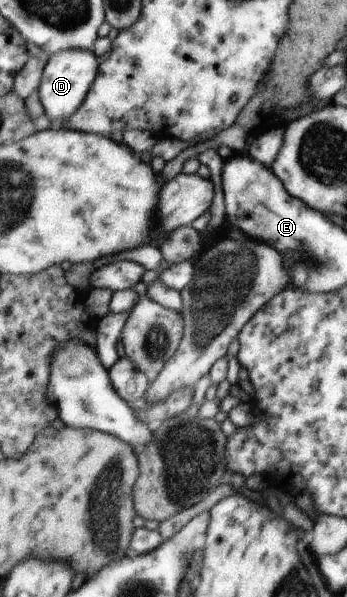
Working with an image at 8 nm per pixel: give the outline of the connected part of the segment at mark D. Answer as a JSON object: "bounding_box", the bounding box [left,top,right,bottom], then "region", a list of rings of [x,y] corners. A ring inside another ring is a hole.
{"bounding_box":[38,49,98,126],"region":[[[64,49],[49,55],[39,80],[38,98],[43,106],[43,114],[50,126],[59,126],[64,119],[78,111],[93,80],[97,76],[98,62],[92,50]]]}

